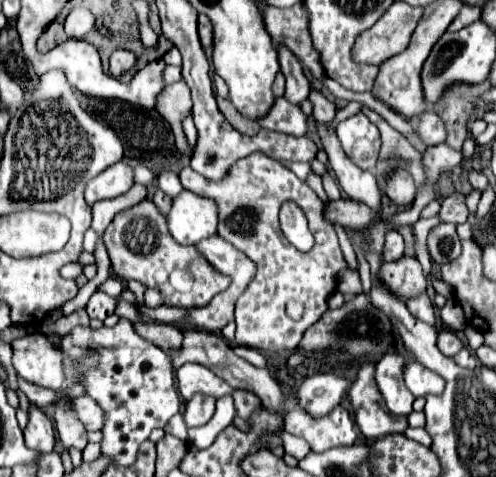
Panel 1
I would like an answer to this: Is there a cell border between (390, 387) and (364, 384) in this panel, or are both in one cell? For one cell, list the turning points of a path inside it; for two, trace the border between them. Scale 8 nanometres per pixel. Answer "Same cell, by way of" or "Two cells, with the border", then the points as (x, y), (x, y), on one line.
Two cells, with the border (376, 363), (375, 379), (379, 391), (382, 393), (383, 396), (383, 403), (386, 403), (387, 409), (391, 413), (394, 413), (398, 416), (407, 417)

